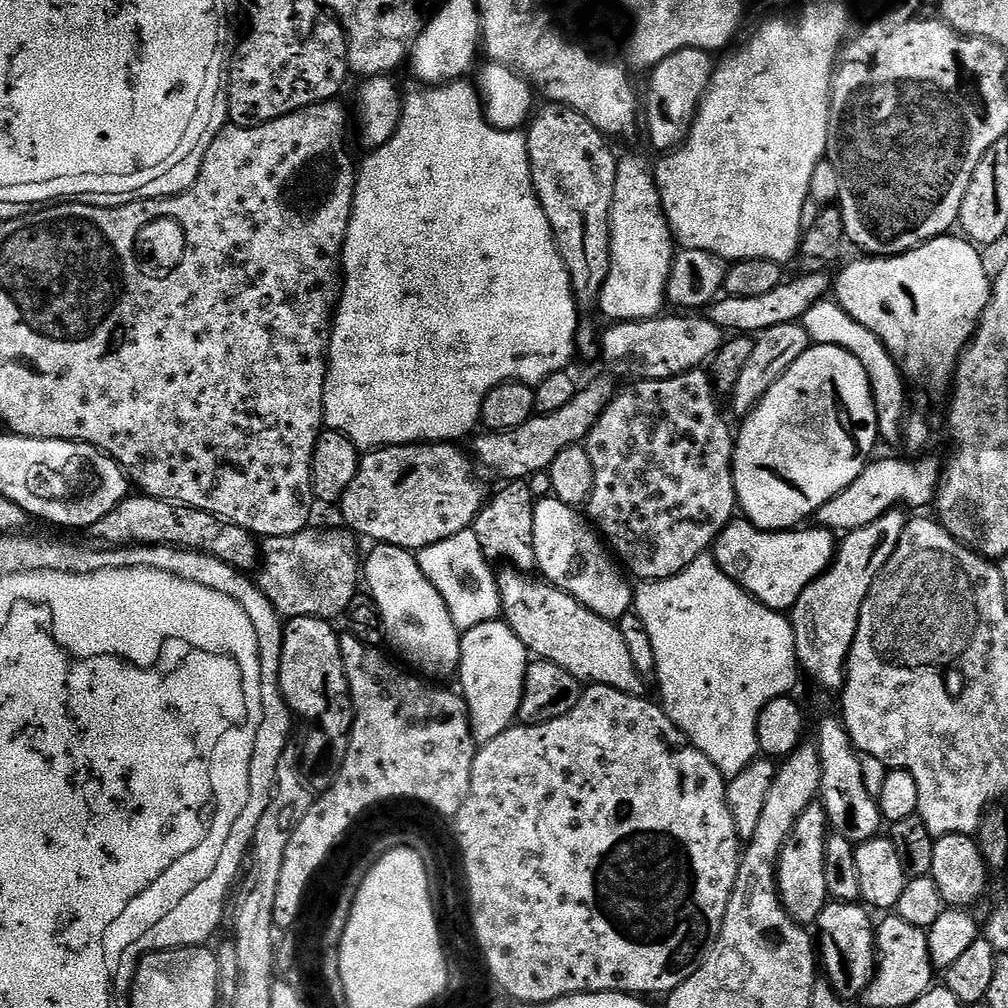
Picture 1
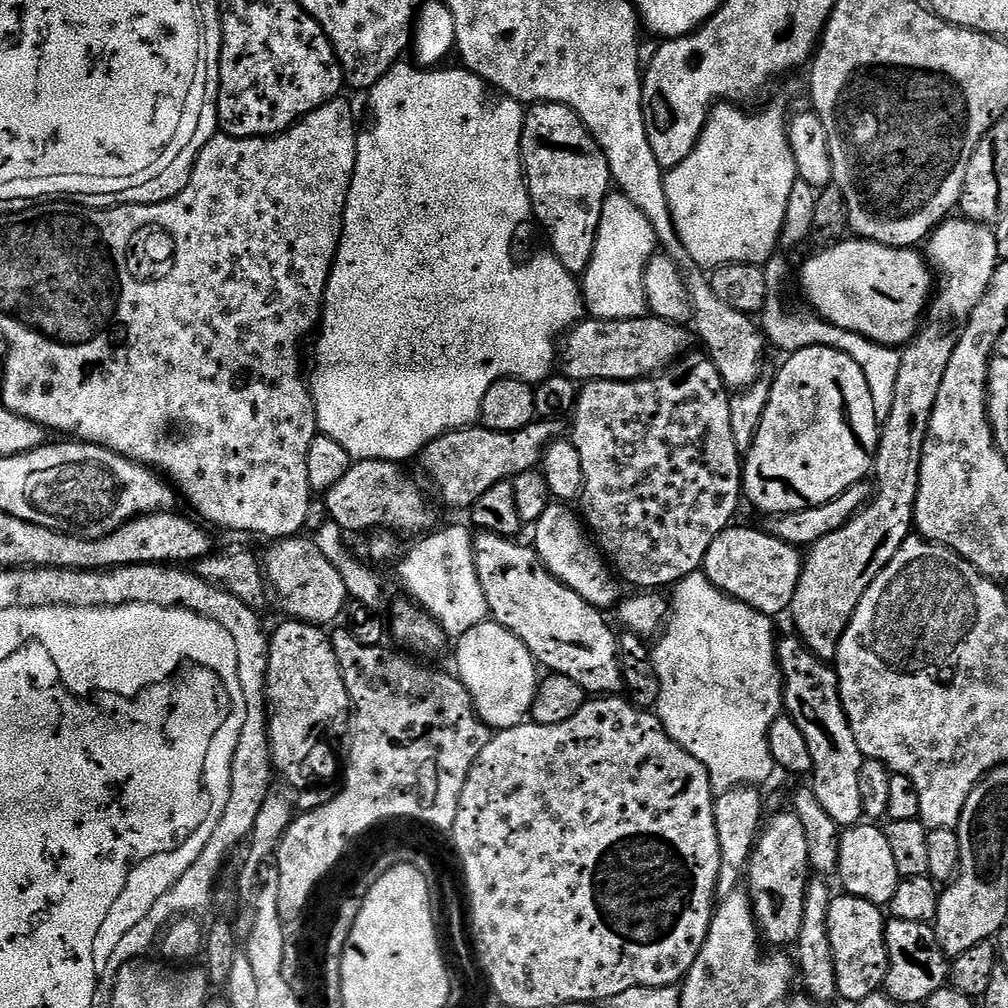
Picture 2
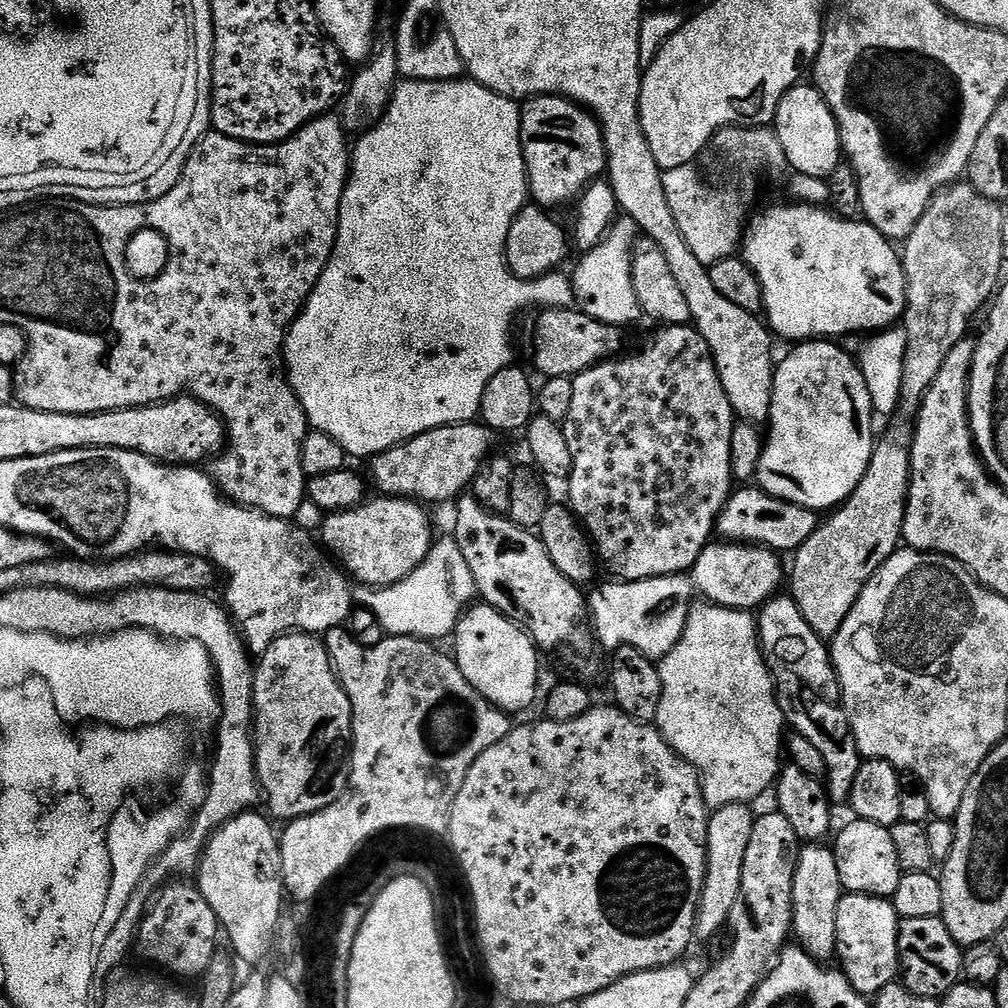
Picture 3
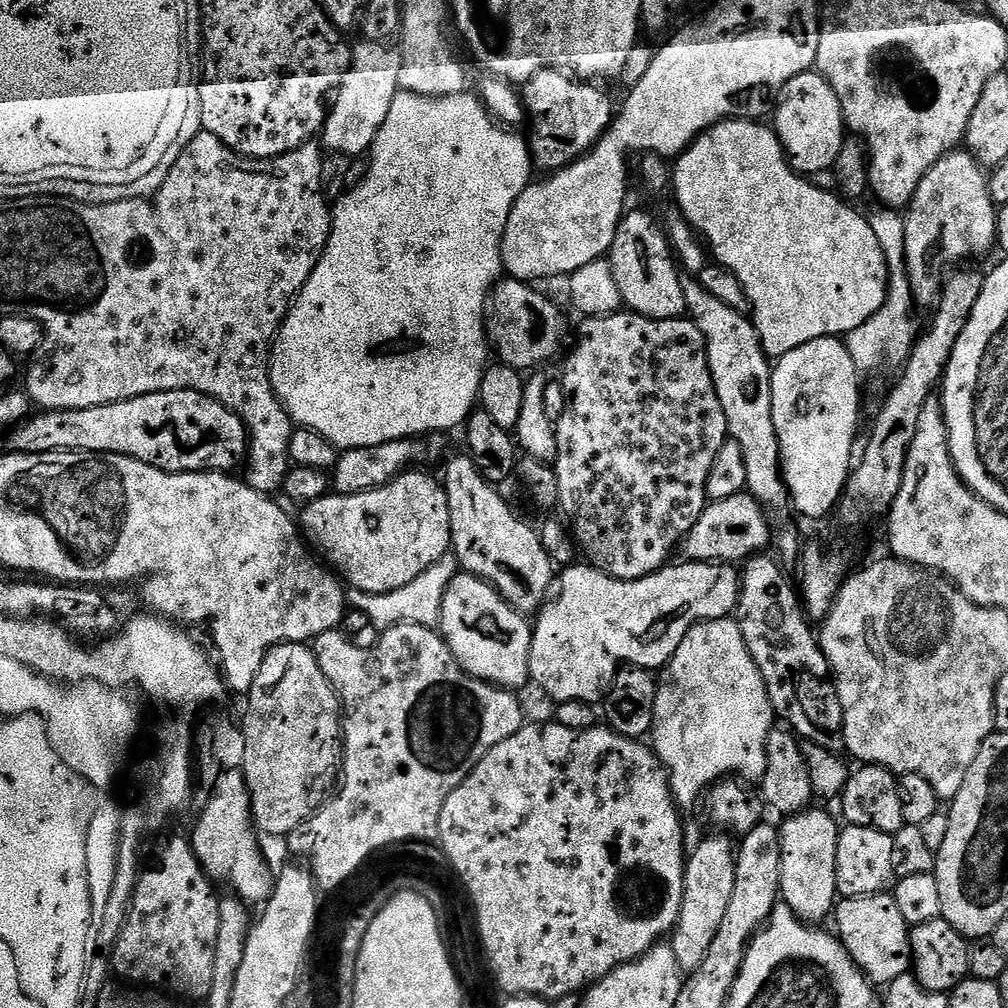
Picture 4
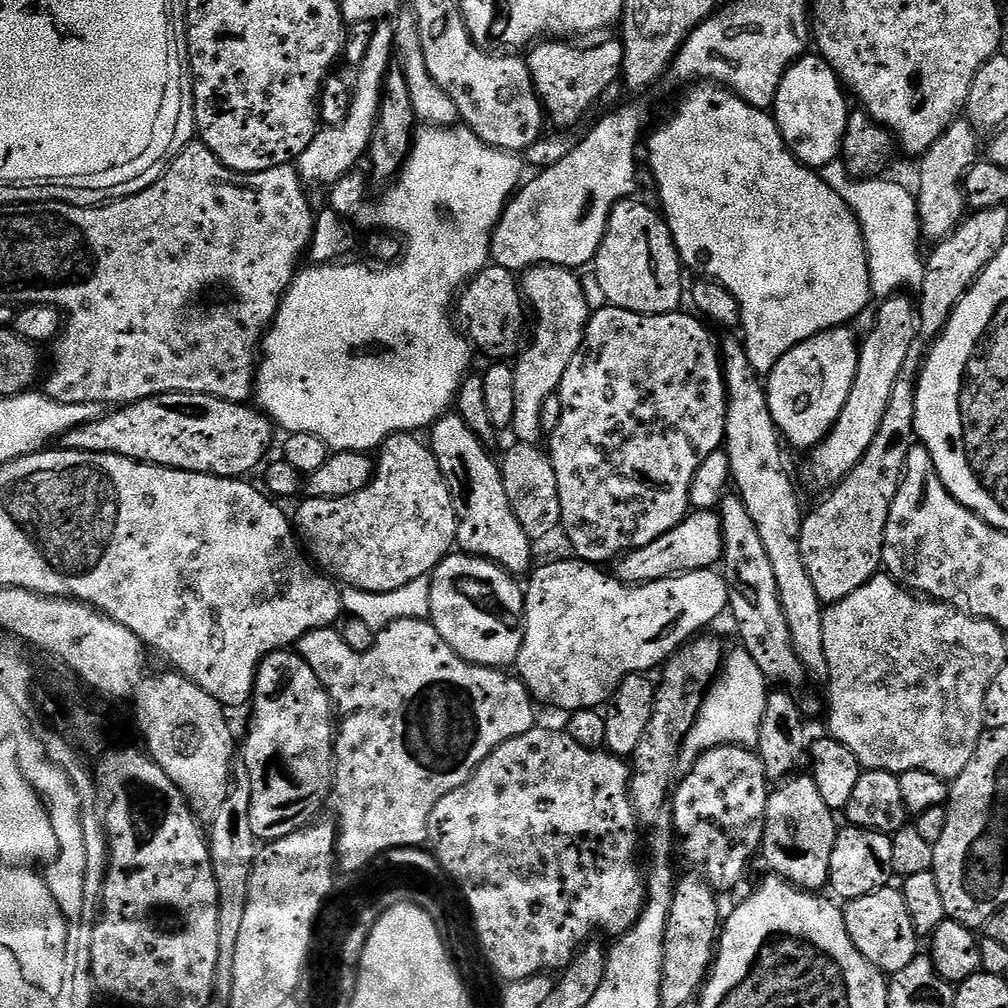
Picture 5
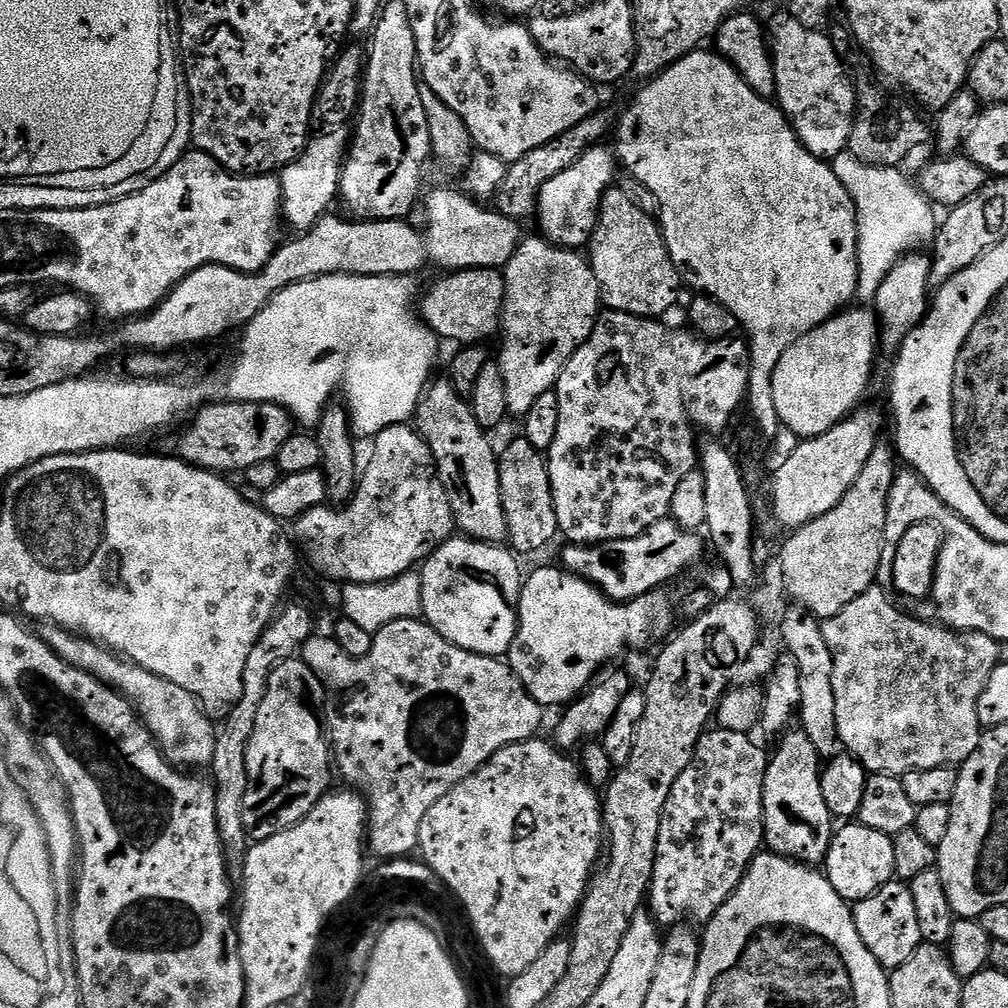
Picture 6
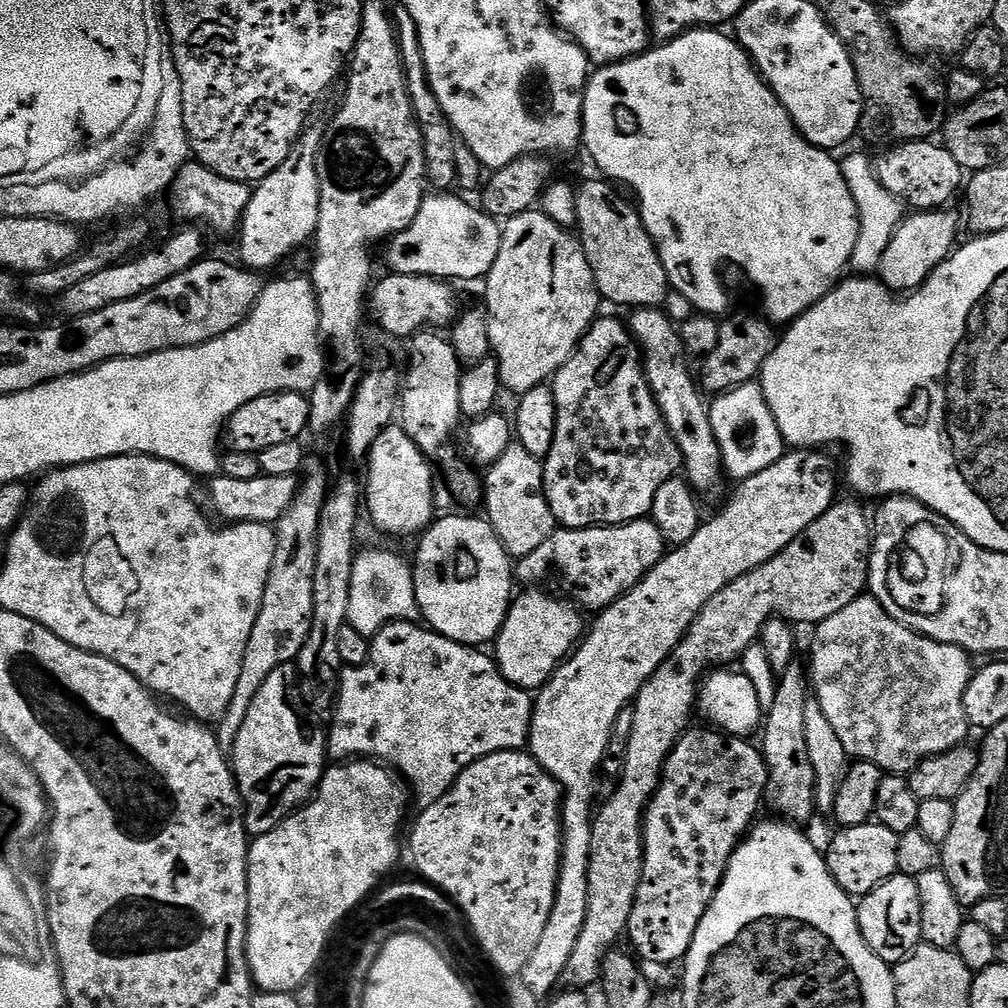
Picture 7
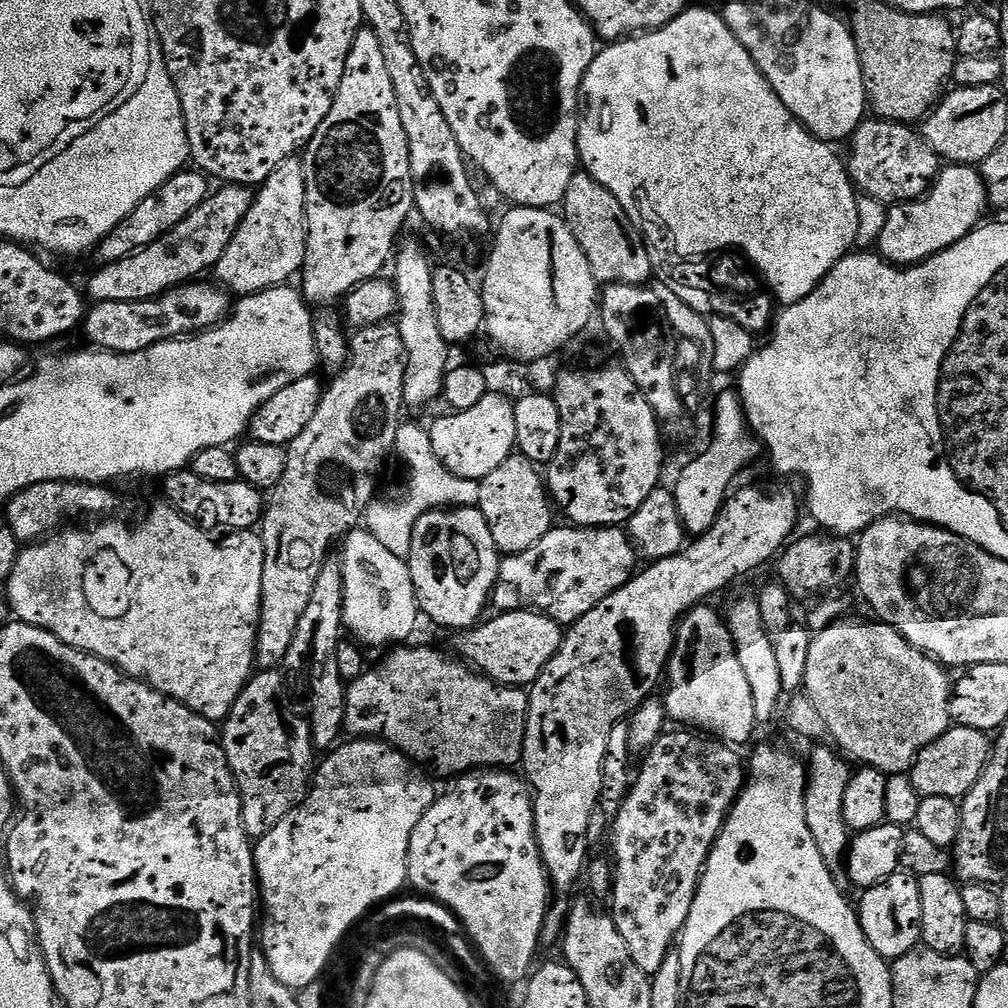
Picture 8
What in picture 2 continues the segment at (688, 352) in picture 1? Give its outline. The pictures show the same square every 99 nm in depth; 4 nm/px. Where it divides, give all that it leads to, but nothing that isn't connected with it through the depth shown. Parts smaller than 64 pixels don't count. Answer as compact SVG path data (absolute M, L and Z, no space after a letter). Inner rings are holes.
M651 314L629 320L584 318L563 337L558 364L563 375L577 382L642 380L663 372L689 351L687 331L685 325L671 324Z

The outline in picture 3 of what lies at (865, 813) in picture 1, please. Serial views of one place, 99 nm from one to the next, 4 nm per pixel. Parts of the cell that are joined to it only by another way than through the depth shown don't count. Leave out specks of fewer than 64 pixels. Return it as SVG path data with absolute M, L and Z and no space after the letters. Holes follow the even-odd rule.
M777 594L762 605L756 631L760 634L760 649L764 652L768 671L776 682L776 702L785 721L791 731L802 734L802 738L808 739L814 750L818 750L824 763L828 799L833 805L843 805L849 799L854 778L858 778L862 757L844 713L840 679L832 666L829 645L806 626L802 610L798 610L788 594Z

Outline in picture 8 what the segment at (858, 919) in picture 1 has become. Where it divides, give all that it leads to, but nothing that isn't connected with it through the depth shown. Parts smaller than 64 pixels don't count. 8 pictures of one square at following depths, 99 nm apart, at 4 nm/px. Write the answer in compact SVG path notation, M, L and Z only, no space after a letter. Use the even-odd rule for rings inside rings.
M897 870L861 896L864 897L858 903L860 925L878 955L891 962L921 943L922 890L919 879L911 872Z

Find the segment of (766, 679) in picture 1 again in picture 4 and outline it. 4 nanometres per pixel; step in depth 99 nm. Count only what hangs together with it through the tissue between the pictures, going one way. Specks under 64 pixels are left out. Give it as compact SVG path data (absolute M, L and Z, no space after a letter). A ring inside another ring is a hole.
M735 619L701 620L685 632L678 650L663 669L662 683L656 689L654 722L650 747L668 770L669 784L677 807L687 810L717 780L739 777L745 782L759 782L766 774L766 738L774 726L772 703L766 682L750 658L750 650L742 638Z

